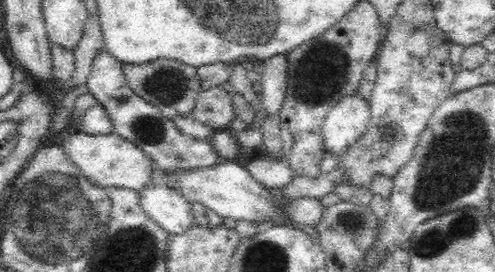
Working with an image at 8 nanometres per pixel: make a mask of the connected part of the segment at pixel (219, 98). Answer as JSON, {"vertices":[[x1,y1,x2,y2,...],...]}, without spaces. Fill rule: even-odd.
{"vertices":[[215,85,198,94,194,100,194,108,190,112,193,120,209,129,224,128,234,118,233,102,223,87]]}

